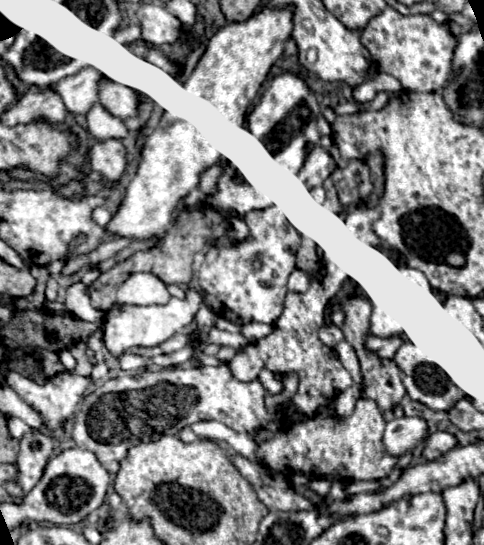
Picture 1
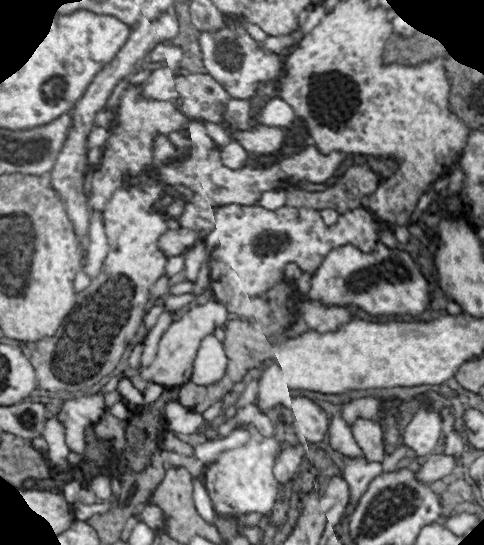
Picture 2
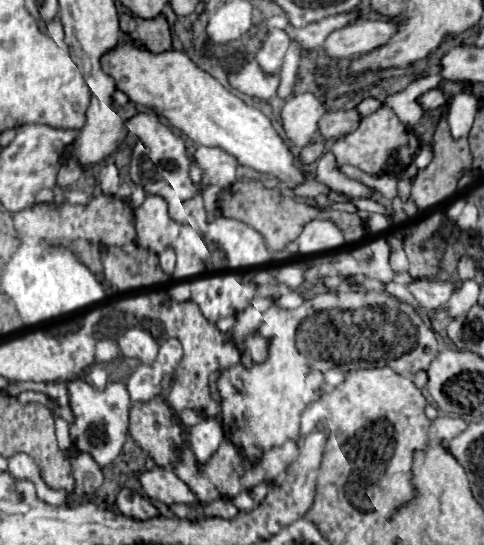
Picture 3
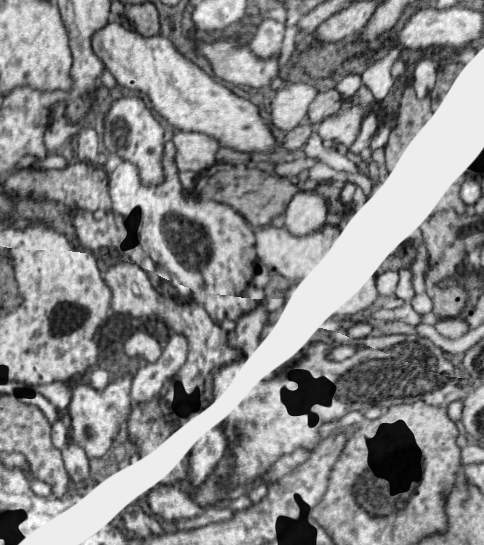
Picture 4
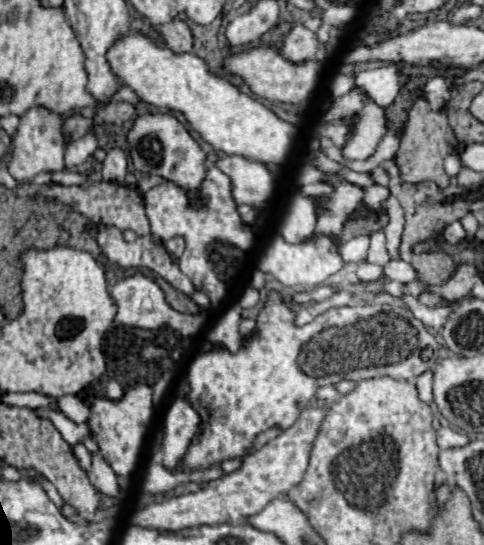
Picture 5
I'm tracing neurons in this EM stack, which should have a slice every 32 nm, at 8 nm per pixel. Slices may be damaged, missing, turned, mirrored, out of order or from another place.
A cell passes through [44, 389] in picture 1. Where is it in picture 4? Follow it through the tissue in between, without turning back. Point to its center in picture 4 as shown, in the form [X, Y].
[453, 328]

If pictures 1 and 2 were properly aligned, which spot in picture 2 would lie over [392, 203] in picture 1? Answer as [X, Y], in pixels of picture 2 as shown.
[351, 144]

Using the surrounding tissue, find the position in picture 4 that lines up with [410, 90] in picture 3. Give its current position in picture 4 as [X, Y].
[382, 64]

